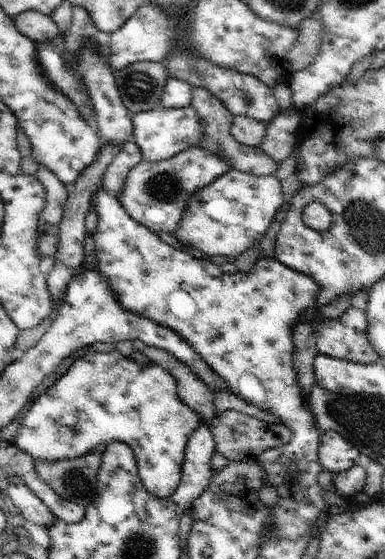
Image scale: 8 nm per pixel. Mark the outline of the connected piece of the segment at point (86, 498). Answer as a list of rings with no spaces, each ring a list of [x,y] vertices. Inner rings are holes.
[[[105,445],[93,448],[79,458],[35,462],[37,476],[61,498],[86,508],[96,497],[96,482]]]

